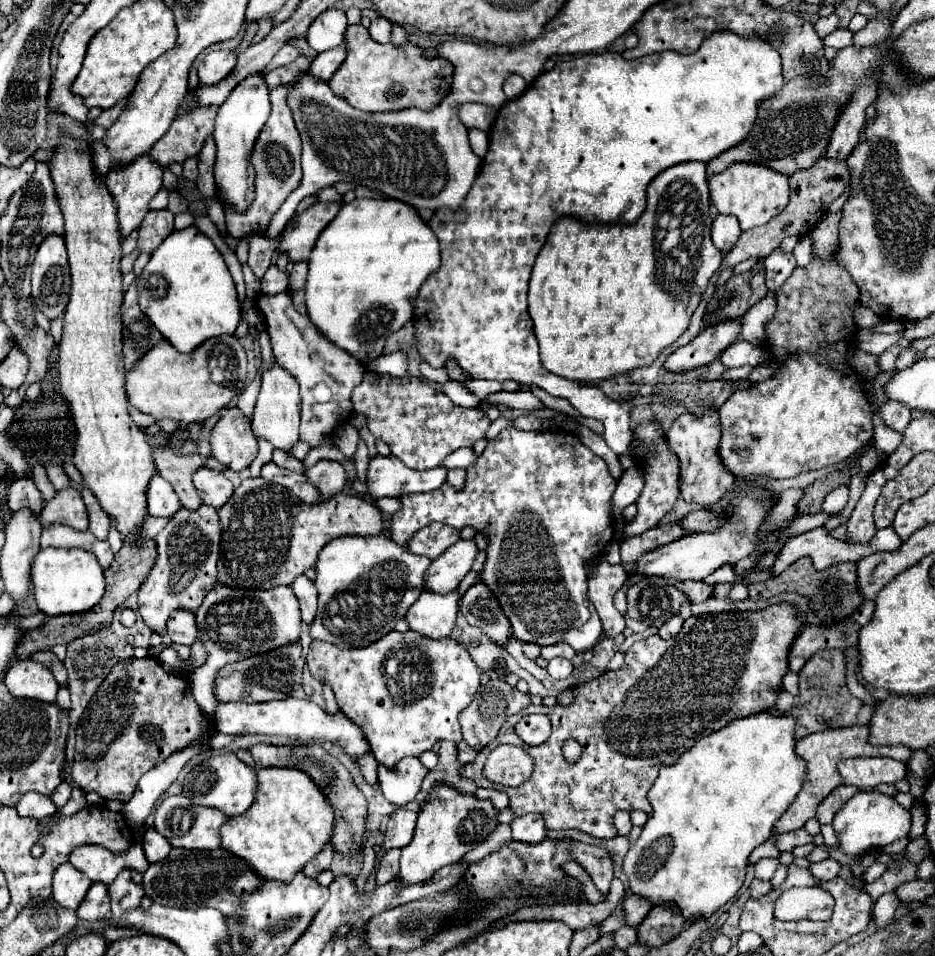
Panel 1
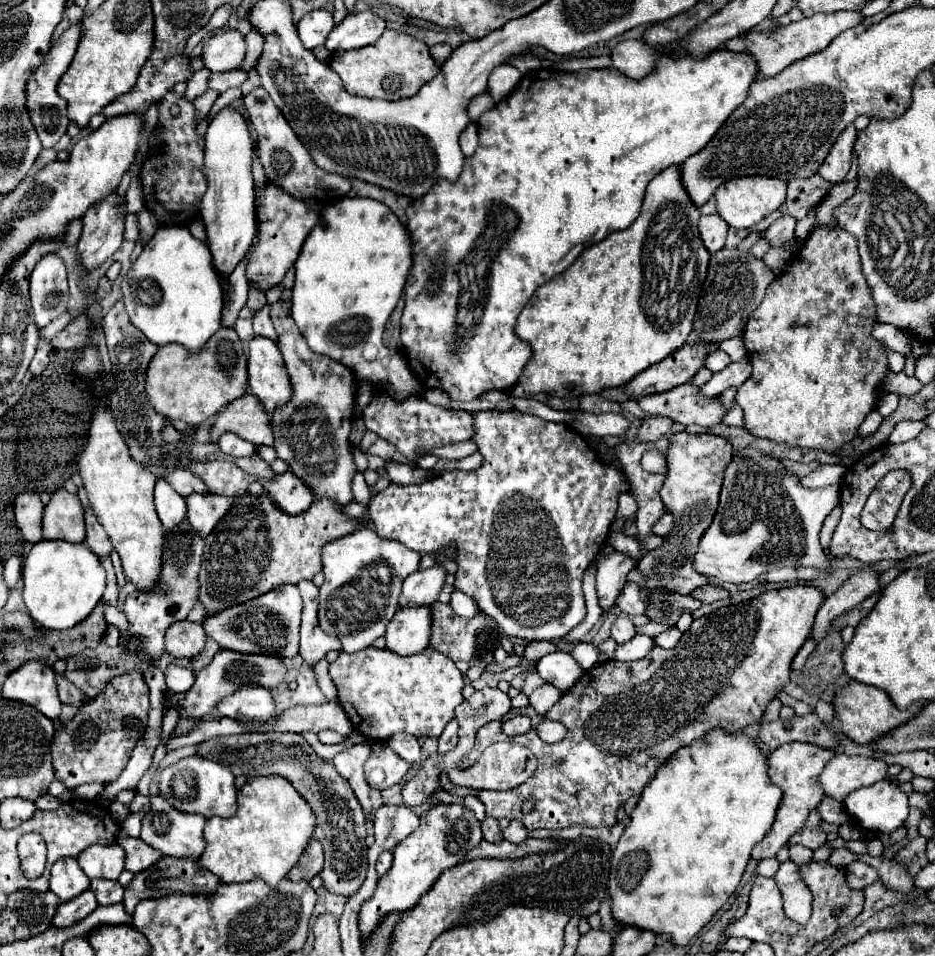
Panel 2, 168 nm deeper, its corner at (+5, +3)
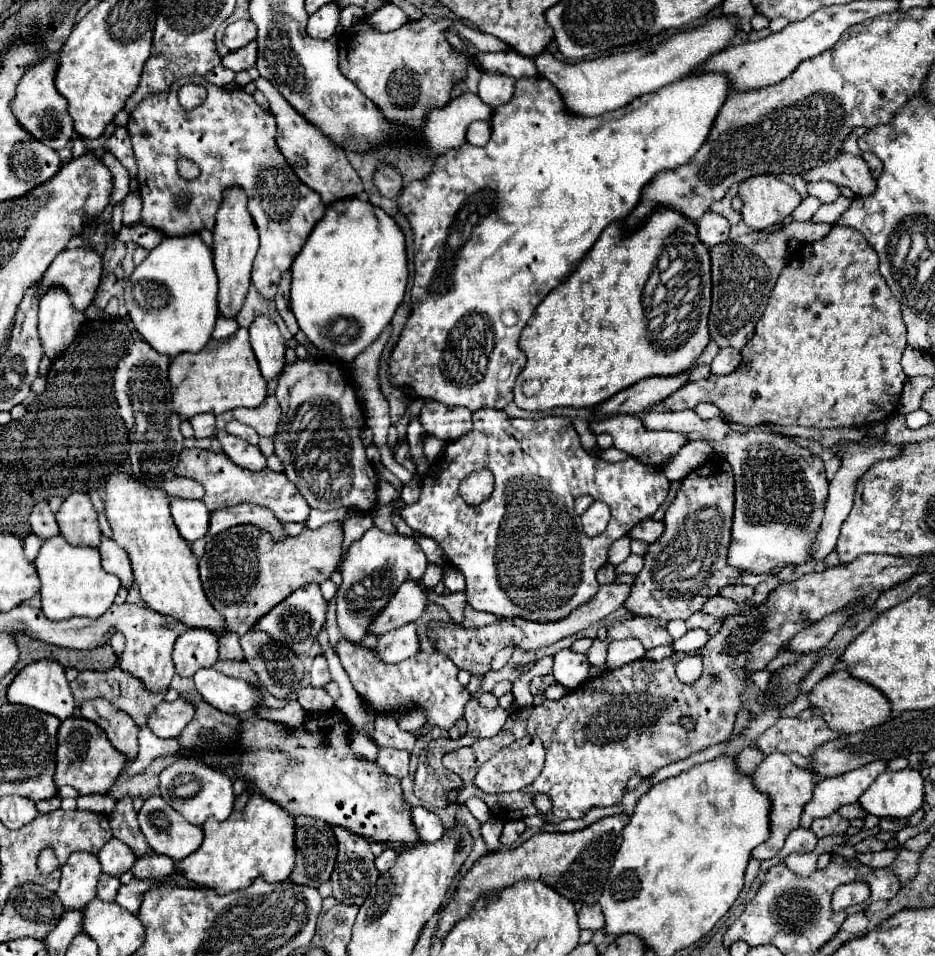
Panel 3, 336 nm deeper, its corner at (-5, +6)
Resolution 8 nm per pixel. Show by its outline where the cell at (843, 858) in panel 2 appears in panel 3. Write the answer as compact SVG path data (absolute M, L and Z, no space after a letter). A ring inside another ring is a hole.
M866 838L866 840L862 840L860 844L856 844L856 852L860 852L860 854L870 852L870 850L878 852L878 850L884 850L884 848L886 848L886 844L880 842L880 840L876 840L876 838Z

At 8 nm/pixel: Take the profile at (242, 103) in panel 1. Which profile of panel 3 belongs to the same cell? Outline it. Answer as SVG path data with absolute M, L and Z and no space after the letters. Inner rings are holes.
M230 186L224 190L220 208L216 212L216 226L212 234L214 234L214 266L220 284L218 310L222 316L236 316L246 298L250 286L252 262L260 246L260 232L248 212L248 194L244 188Z

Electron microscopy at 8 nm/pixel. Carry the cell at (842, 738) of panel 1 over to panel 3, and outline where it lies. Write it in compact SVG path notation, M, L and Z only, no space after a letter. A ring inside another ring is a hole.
M774 752L770 756L766 756L762 760L762 764L754 770L752 774L756 786L762 790L762 792L768 792L770 798L772 798L772 836L768 842L760 844L754 848L752 856L758 858L758 860L766 860L766 858L772 858L776 856L782 848L784 848L784 840L786 836L796 830L800 824L800 818L802 818L802 812L804 812L804 806L812 800L812 790L816 786L816 774L814 770L810 768L802 768L802 766L796 766L788 754L782 754L782 752Z

